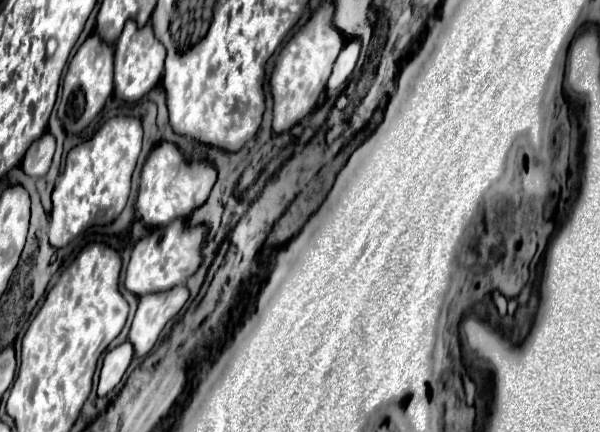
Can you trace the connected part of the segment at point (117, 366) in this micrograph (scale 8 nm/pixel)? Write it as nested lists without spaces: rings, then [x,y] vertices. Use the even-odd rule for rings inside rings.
[[[122,342],[120,346],[116,346],[104,356],[104,364],[100,370],[98,396],[106,396],[122,380],[126,368],[132,362],[132,356],[134,356],[134,348],[130,342]]]

